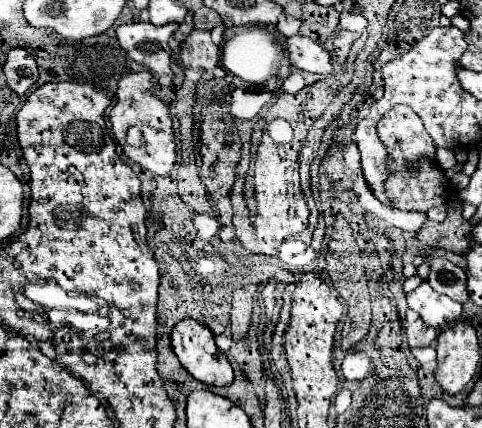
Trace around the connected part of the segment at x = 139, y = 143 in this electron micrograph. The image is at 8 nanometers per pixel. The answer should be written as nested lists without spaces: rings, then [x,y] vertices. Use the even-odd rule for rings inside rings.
[[[148,71],[130,73],[118,81],[116,105],[110,111],[110,121],[114,137],[122,145],[122,151],[126,153],[128,159],[136,161],[138,165],[156,175],[162,177],[170,175],[178,157],[172,131],[170,105],[152,93],[152,75]]]

